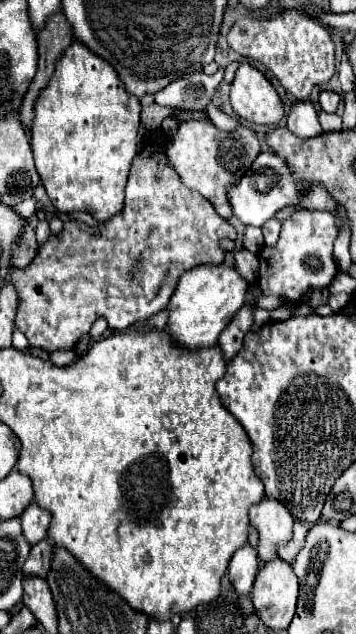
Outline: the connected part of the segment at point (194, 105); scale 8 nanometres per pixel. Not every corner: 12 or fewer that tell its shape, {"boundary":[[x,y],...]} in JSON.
{"boundary":[[223,68],[173,80],[155,94],[159,106],[195,112],[213,100]]}

